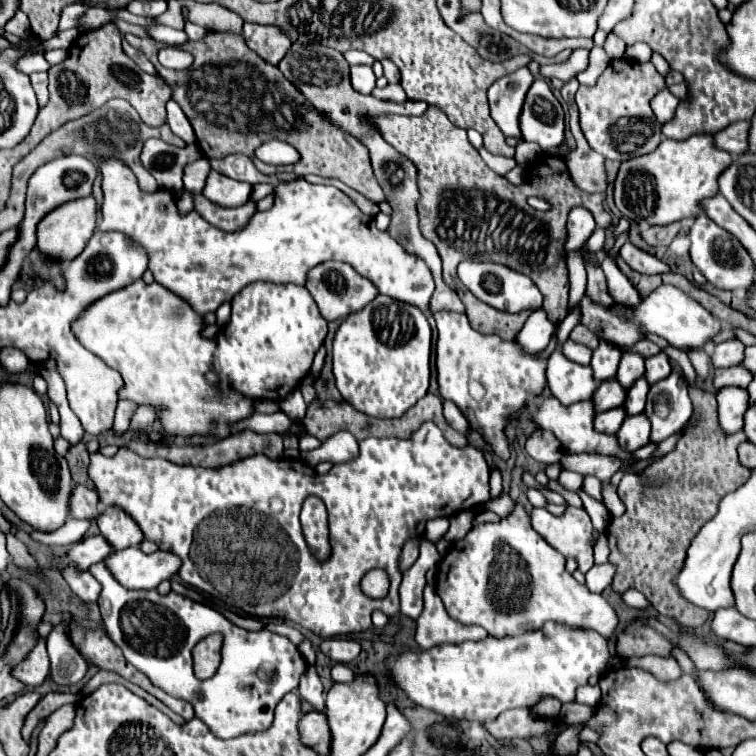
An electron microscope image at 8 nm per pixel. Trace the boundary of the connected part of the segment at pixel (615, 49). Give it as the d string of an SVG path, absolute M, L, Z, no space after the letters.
M610 32L603 45L605 52L610 59L620 59L625 52L626 45L613 32Z

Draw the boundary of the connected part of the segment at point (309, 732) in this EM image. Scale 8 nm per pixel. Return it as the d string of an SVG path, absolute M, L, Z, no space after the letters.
M311 711L301 717L299 733L307 745L311 745L317 753L329 755L331 751L331 729L327 723L327 715L319 711Z

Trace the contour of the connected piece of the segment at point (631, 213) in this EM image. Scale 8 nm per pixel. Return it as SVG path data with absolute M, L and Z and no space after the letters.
M695 133L687 137L687 141L663 139L653 153L647 153L643 157L633 157L631 161L621 163L619 175L615 179L615 205L625 217L635 221L647 221L649 225L669 225L673 221L699 215L703 213L699 207L699 201L719 193L719 185L717 185L719 173L723 173L723 169L727 169L731 161L733 161L731 153L715 147L713 135L709 133Z

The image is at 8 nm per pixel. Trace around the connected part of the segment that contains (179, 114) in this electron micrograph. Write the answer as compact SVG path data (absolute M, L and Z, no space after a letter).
M171 99L167 103L167 123L171 127L171 131L175 135L179 135L185 143L195 143L195 133L193 133L193 127L187 119L187 115L183 113L183 109Z

